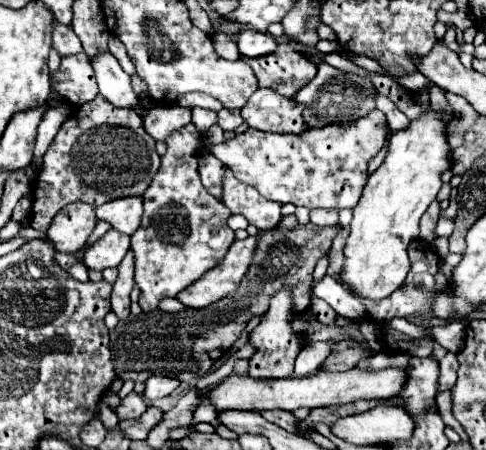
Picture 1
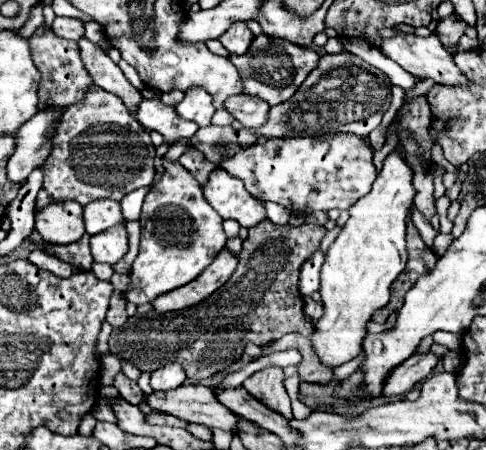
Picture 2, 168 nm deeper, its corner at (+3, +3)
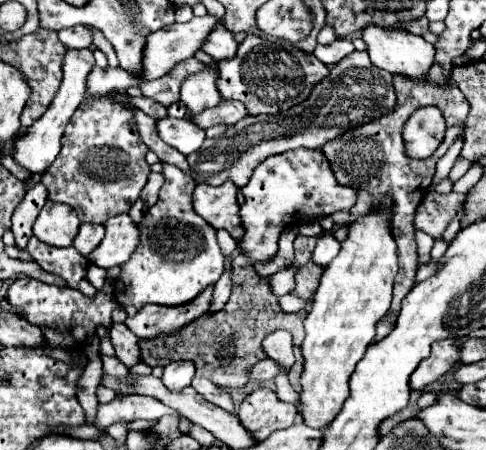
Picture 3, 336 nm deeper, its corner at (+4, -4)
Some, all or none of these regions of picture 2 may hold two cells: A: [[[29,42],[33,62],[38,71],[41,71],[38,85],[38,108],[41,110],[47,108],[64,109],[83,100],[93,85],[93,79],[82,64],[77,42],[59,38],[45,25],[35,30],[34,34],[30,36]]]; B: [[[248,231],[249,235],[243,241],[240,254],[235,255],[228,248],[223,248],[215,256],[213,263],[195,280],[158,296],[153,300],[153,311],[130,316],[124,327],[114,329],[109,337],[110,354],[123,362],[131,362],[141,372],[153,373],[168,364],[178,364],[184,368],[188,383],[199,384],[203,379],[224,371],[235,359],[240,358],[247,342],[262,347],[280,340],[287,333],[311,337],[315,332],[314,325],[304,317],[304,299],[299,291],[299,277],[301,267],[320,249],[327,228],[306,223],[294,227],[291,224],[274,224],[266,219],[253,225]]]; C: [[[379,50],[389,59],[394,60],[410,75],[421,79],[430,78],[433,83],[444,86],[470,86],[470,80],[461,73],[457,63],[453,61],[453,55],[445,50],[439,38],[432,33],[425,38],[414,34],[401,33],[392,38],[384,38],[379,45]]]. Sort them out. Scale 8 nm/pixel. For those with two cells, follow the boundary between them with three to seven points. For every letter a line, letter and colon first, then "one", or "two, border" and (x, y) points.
A: one
B: two, border (238, 255), (235, 269), (208, 298), (189, 307), (176, 310), (165, 312), (154, 310)
C: one

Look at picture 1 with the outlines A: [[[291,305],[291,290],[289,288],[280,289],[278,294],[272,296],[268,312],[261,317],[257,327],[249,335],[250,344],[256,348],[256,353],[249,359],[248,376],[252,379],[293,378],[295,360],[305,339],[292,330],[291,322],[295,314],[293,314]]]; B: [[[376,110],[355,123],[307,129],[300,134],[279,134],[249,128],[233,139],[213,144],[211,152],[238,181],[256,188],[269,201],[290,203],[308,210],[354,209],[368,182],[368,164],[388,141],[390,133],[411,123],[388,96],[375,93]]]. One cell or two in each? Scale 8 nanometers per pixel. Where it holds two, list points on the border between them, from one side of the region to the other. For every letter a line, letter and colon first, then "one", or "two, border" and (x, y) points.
A: one
B: two, border (377, 107), (385, 116), (390, 132)

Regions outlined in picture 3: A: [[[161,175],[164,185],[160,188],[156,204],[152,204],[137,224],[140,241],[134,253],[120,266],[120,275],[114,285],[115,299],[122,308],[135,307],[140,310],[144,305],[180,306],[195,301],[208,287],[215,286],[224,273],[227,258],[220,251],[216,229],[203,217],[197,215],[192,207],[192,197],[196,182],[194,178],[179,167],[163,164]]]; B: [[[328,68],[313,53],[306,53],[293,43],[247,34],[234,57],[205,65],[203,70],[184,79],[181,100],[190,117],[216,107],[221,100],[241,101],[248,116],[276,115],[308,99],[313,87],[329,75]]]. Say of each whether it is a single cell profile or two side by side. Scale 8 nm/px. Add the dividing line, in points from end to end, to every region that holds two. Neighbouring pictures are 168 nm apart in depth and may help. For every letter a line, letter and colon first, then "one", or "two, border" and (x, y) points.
A: one
B: two, border (217, 63), (219, 77), (216, 80), (215, 87), (221, 99)

